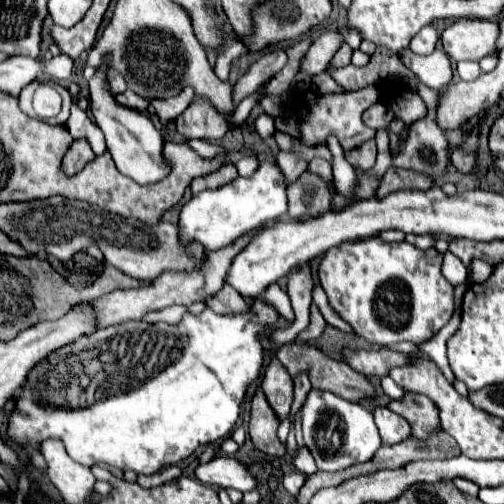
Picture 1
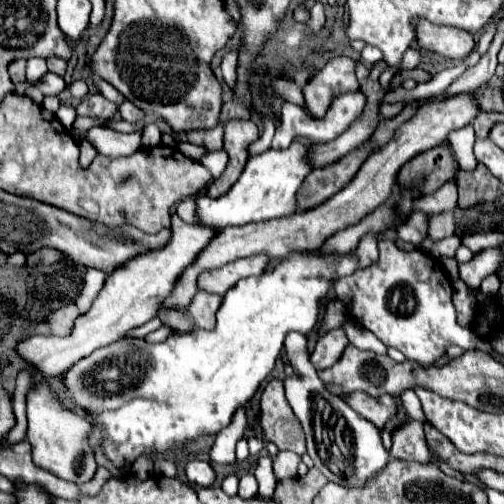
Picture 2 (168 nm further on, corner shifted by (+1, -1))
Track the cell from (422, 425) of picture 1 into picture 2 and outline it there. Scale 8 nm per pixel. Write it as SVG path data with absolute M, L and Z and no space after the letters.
M408 420L400 430L392 436L392 458L396 460L408 460L408 462L420 462L420 464L436 464L446 475L464 480L460 472L450 468L448 464L432 453L426 444L422 424L416 420Z

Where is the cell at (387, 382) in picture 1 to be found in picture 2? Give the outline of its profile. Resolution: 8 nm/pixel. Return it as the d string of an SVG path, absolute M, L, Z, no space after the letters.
M412 390L402 392L402 394L400 394L400 400L402 400L402 404L404 404L404 408L406 408L406 412L410 414L412 420L418 420L418 422L422 422L422 424L426 422L426 420L424 420L424 412L422 412L422 404L420 404L418 396L416 396Z

